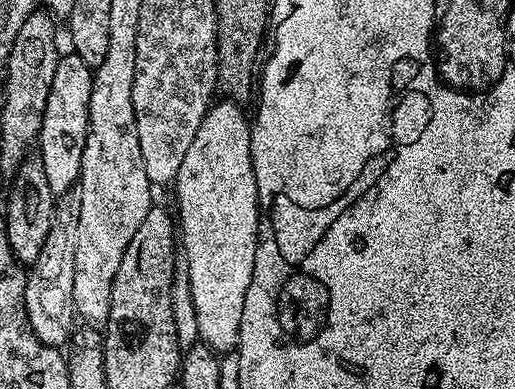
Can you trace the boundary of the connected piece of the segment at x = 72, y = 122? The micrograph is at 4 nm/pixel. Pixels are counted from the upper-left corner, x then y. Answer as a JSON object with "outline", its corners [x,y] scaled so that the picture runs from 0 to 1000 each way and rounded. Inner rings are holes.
{"outline":[[[142,131],[115,144],[109,193],[101,193],[101,224],[93,234],[93,265],[85,275],[82,334],[74,342],[72,391],[85,419],[85,450],[93,450],[93,481],[118,501],[153,473],[163,409],[163,368],[175,342],[175,257],[183,193]]]}

